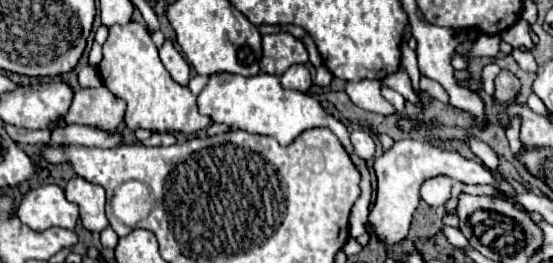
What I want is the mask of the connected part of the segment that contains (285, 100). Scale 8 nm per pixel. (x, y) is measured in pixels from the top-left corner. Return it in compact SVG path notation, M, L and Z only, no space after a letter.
M218 73L214 77L210 77L210 81L206 83L206 87L202 89L202 93L198 95L198 107L202 115L208 115L214 123L224 123L230 129L244 129L248 133L260 133L260 135L272 135L280 145L290 145L302 131L306 129L314 129L314 127L328 127L332 129L332 133L340 139L340 143L348 149L354 165L360 169L362 173L362 195L360 199L354 203L350 217L348 217L348 231L350 237L360 237L362 233L366 233L366 217L368 217L368 205L370 205L370 177L368 177L368 169L366 163L362 159L358 159L352 151L350 145L350 133L348 129L336 119L332 117L322 105L320 101L316 101L312 95L302 93L302 91L290 91L284 89L280 85L278 75L268 75L268 73L258 73L254 77L238 77L238 75L230 75L230 73Z

